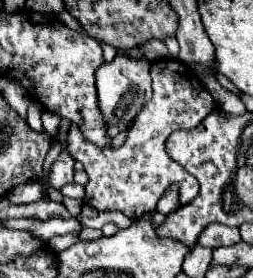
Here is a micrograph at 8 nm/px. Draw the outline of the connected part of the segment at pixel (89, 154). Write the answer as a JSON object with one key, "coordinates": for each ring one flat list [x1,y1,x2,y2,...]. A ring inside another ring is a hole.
{"coordinates":[[161,58,151,64,153,78,153,98,141,108,133,126,127,132,125,144,117,150,101,148,83,138,77,124,71,124,67,130,67,152,71,158,79,160,89,174,89,182,85,186,85,204,105,212,119,210,131,220,141,218,145,212,153,212,157,200,163,196,169,184,179,184,181,204,189,204,197,192,199,182,189,172,179,168,177,162,167,158,165,142,173,130,195,128,205,116,217,110,213,96,203,88,197,74,181,60]]}

